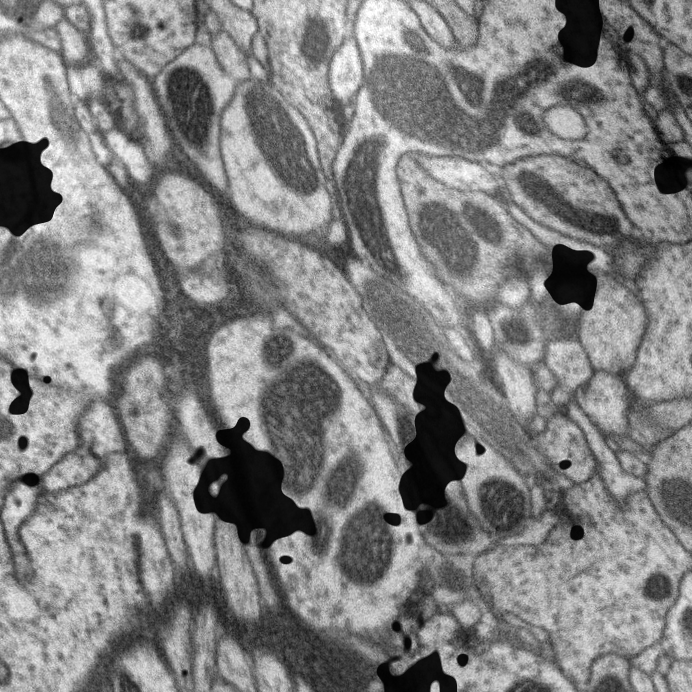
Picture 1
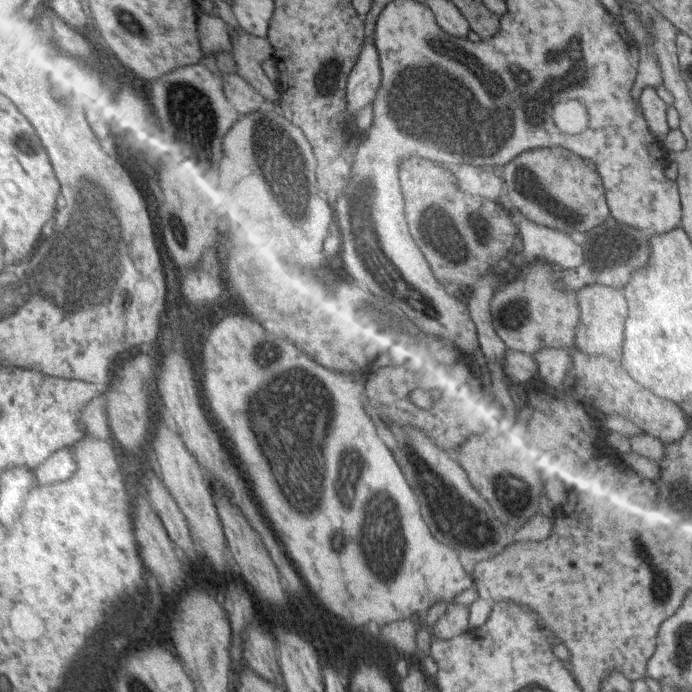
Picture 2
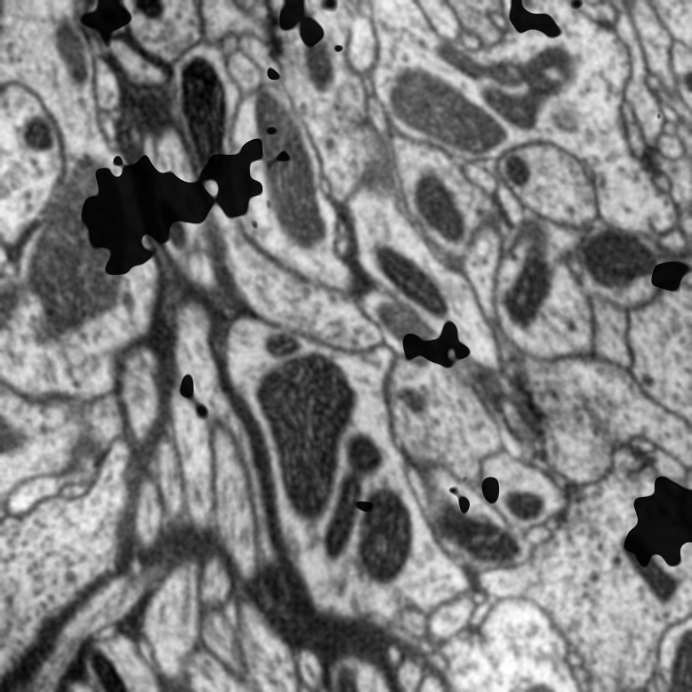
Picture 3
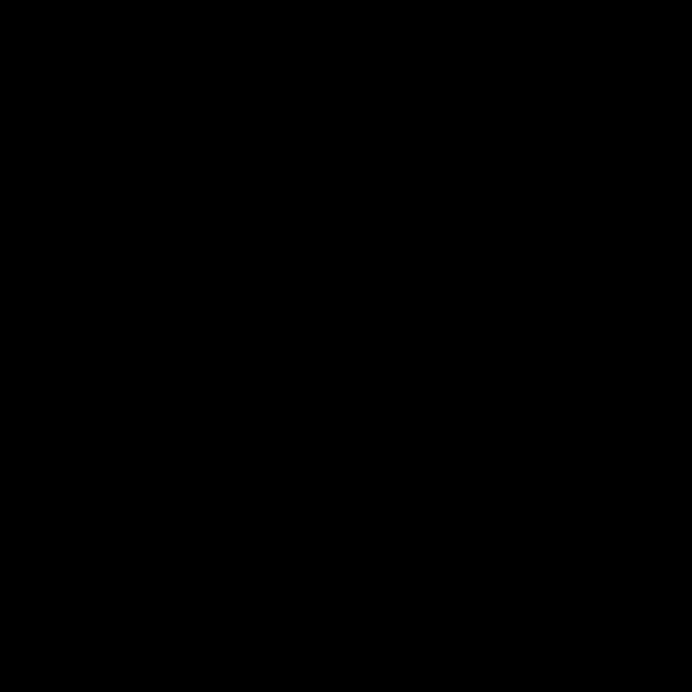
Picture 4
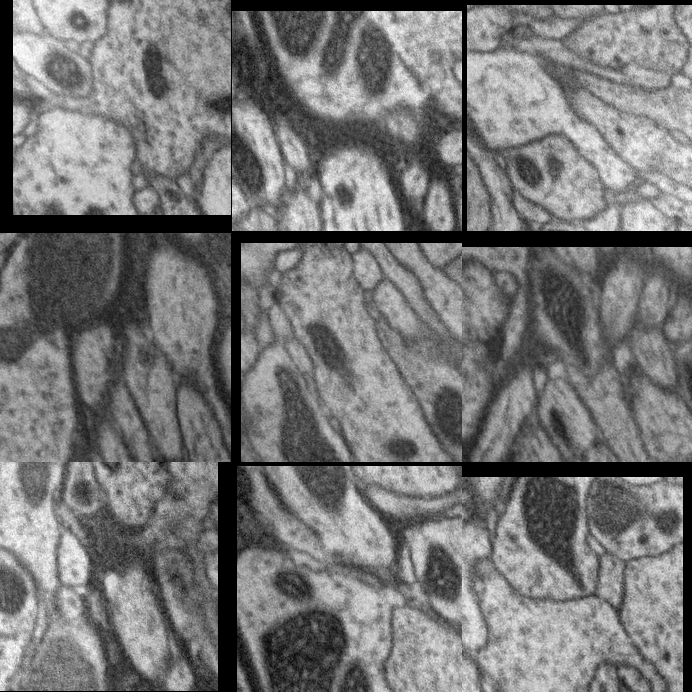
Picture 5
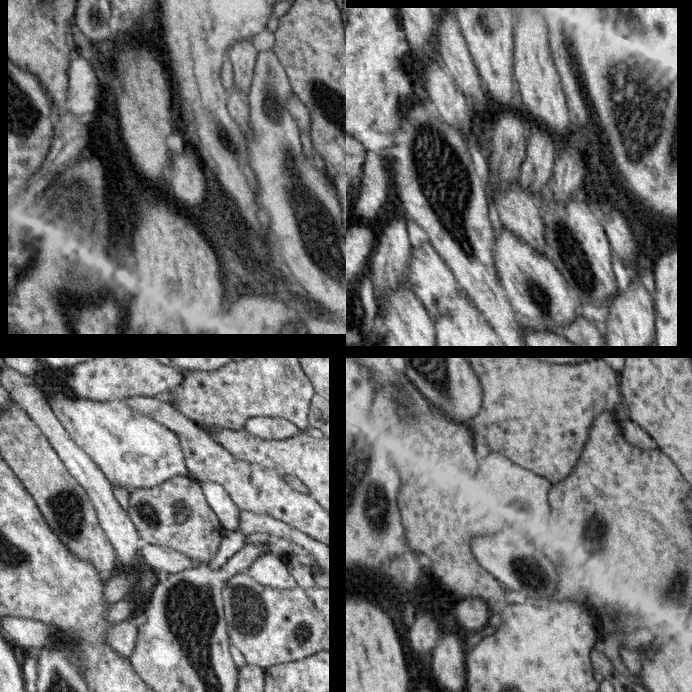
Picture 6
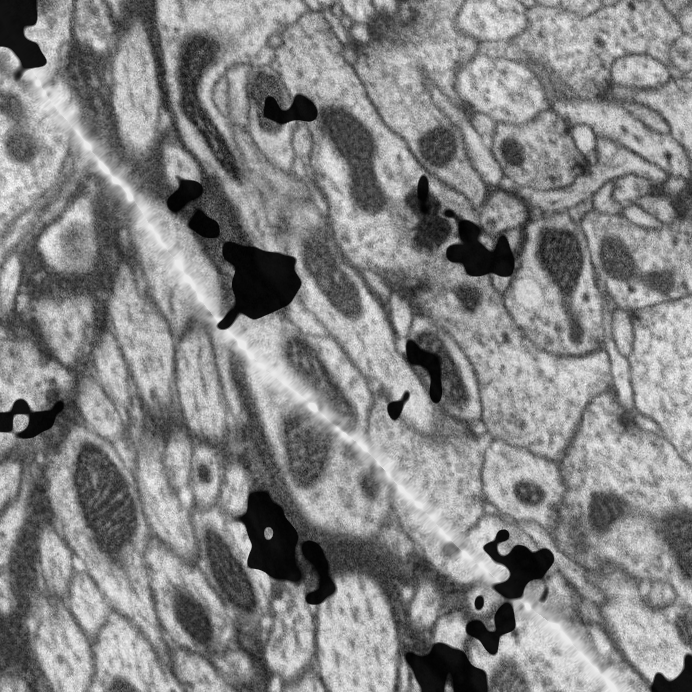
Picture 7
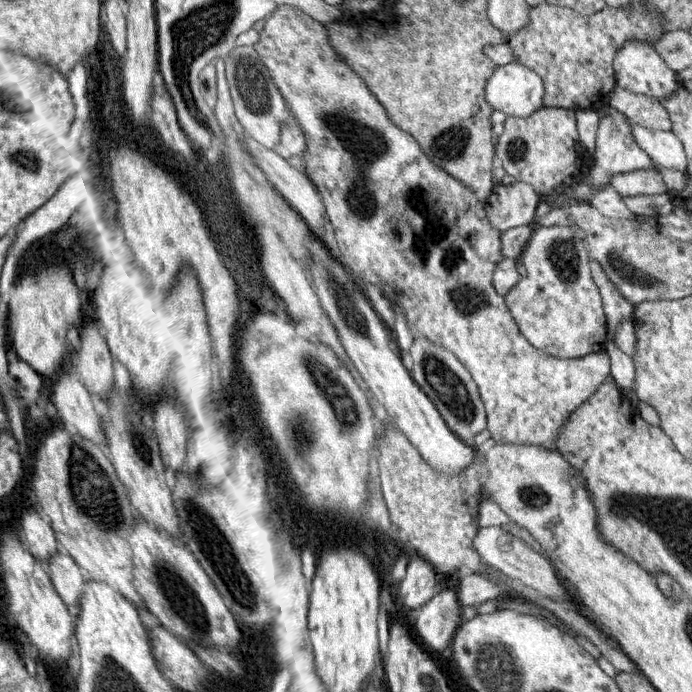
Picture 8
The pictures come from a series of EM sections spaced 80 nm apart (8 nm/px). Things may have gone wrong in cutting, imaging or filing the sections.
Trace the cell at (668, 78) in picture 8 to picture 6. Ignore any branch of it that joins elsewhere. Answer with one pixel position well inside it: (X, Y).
(268, 428)

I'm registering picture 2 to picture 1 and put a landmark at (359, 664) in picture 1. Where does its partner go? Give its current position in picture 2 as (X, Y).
(384, 665)

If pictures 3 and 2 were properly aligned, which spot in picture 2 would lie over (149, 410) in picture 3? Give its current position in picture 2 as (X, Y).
(124, 405)

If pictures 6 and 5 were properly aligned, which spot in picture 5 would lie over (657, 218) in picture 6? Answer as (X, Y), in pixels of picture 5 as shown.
(319, 100)

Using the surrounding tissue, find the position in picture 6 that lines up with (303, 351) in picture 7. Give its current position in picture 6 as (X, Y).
(629, 16)

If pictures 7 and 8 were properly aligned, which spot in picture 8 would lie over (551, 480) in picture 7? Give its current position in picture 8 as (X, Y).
(554, 482)

